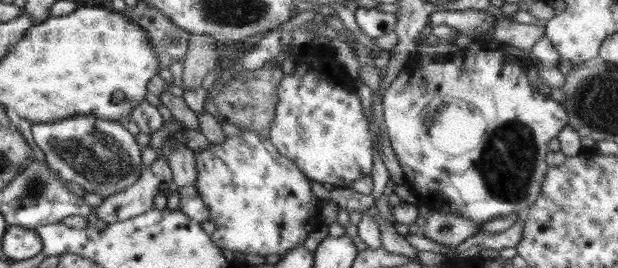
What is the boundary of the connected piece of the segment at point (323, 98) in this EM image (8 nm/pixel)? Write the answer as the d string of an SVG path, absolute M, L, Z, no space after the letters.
M328 45L311 46L297 58L291 75L283 75L277 87L276 117L268 137L281 155L288 157L314 181L351 187L373 167L369 126L357 96L355 82L341 73Z

